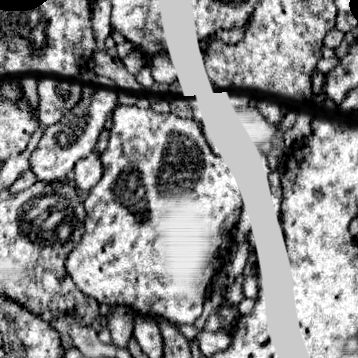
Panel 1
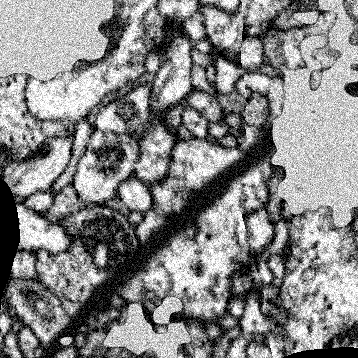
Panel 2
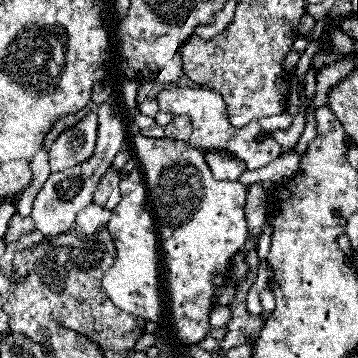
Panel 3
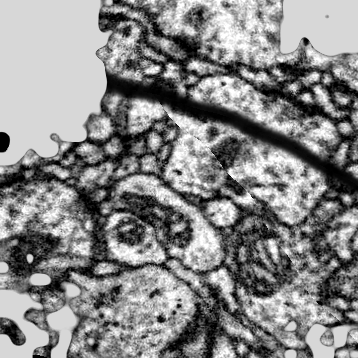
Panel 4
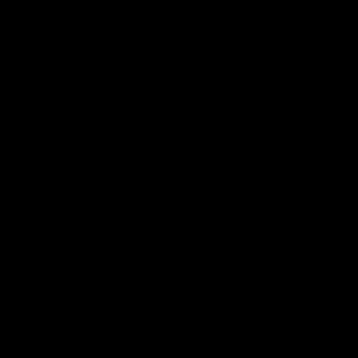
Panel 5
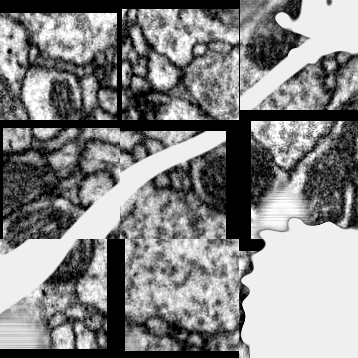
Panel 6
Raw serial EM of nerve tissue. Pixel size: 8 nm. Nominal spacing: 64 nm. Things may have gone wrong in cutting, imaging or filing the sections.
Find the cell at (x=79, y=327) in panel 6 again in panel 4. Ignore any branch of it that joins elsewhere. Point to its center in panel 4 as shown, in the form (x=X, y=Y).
(x=339, y=234)

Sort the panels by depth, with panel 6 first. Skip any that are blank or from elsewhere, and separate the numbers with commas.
6, 4, 1, 3, 2

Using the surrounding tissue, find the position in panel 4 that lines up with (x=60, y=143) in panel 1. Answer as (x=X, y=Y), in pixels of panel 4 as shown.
(x=190, y=243)

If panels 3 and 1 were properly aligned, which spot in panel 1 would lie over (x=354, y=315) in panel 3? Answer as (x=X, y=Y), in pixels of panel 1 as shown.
(x=357, y=297)

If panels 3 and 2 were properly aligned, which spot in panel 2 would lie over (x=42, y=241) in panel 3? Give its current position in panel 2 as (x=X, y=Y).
(x=83, y=202)

